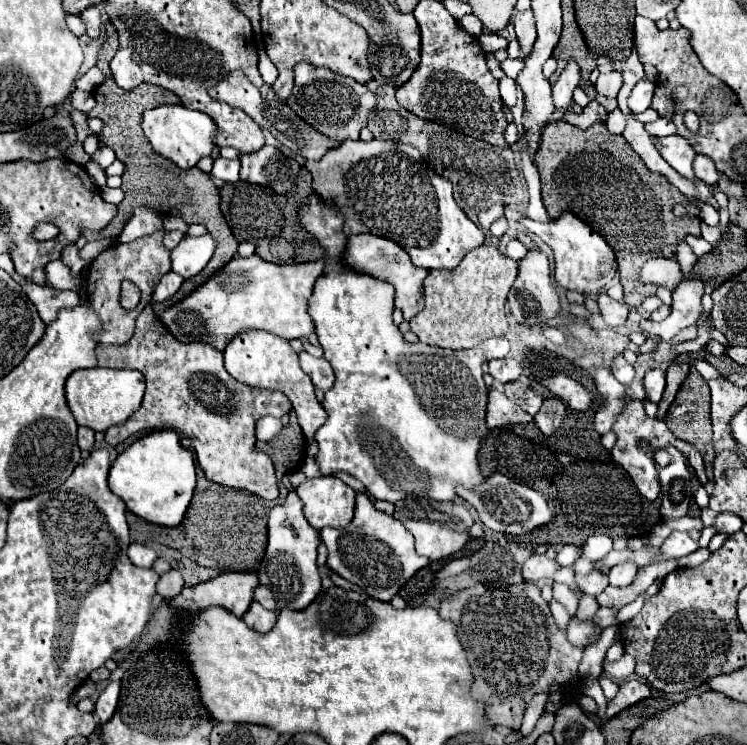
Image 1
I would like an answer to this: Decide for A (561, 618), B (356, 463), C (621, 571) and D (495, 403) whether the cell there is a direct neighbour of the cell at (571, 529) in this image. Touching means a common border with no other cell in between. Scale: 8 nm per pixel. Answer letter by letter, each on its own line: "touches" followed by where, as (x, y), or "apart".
A: apart
B: touches (478, 455)
C: apart
D: touches (511, 424)

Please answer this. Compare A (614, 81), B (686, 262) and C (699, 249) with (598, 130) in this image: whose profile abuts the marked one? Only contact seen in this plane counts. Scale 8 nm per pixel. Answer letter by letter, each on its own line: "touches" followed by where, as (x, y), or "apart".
A: apart
B: touches (678, 245)
C: touches (692, 235)

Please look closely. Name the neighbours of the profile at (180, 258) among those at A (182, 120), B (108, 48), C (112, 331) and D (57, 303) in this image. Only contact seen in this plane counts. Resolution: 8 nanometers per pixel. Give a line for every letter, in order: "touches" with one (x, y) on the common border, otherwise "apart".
A: apart
B: touches (210, 258)
C: touches (170, 261)
D: apart

